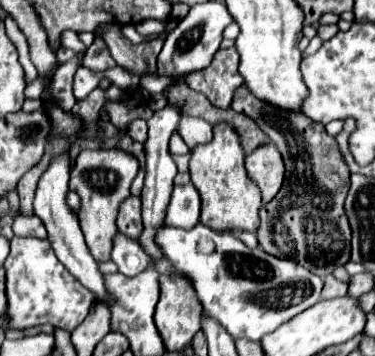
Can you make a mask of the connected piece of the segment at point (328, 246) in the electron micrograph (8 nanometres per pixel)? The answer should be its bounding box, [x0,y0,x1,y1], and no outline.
[230,87,350,277]

